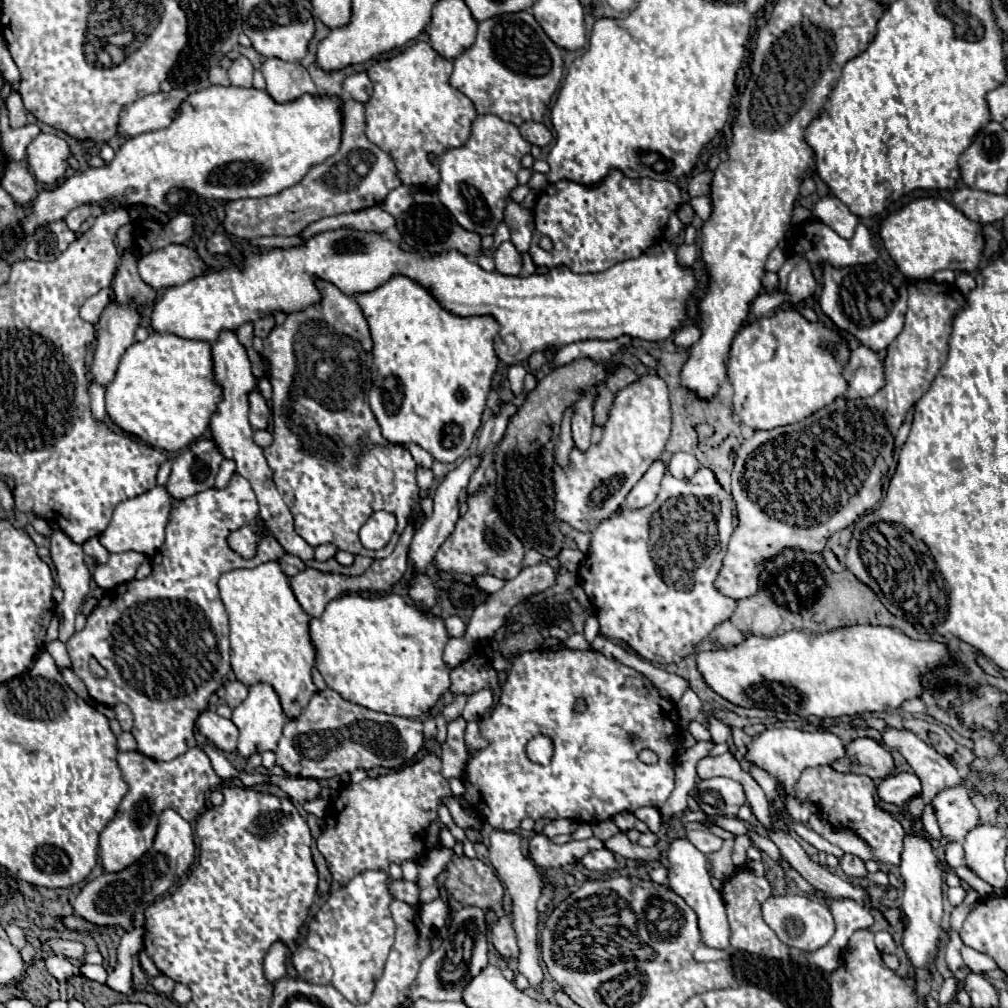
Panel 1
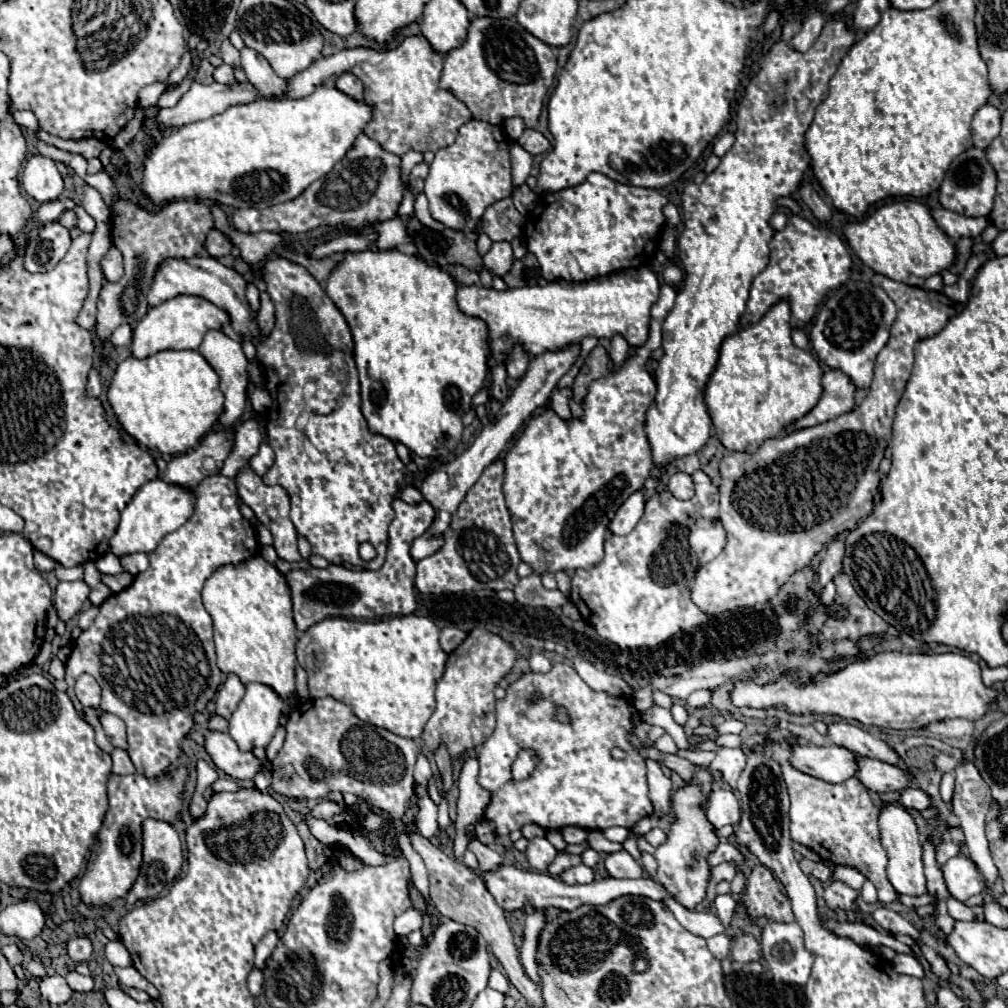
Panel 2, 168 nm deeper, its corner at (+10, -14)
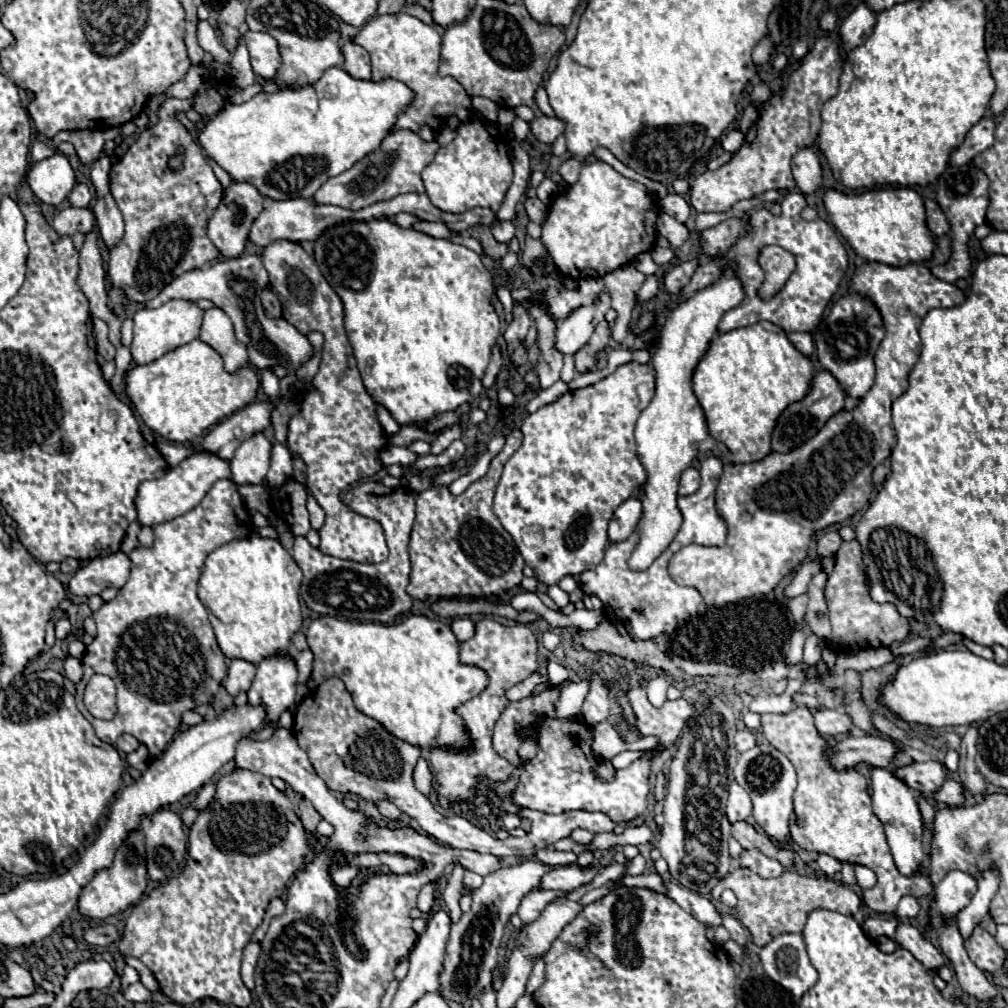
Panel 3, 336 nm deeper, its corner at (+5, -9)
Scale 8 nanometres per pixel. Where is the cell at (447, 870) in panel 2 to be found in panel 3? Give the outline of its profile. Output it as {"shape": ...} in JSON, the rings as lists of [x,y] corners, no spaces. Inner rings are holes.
{"shape":[[[380,802],[378,810],[388,820],[402,820],[402,812],[396,806],[392,806],[392,802]]]}

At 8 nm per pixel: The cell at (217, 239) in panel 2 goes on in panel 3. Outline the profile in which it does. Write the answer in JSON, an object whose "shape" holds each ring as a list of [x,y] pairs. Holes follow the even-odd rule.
{"shape":[[[232,182],[232,186],[224,192],[224,198],[222,198],[216,214],[208,222],[208,238],[222,252],[222,256],[236,258],[244,252],[246,240],[250,234],[250,226],[258,218],[260,210],[264,208],[264,200],[266,198],[260,198],[260,194],[256,194],[256,190],[252,190],[252,184],[248,184],[248,182],[242,182],[242,184]]]}

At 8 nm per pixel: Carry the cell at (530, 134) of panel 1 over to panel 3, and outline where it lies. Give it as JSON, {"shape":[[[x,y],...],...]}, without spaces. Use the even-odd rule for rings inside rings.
{"shape":[[[540,116],[540,118],[534,118],[530,122],[530,128],[532,128],[532,134],[538,142],[544,142],[544,144],[552,144],[562,132],[564,132],[564,122],[560,118],[548,118],[548,116]]]}

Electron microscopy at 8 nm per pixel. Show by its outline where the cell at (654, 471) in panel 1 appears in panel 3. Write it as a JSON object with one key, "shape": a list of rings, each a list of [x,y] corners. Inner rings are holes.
{"shape":[[[632,496],[626,502],[622,502],[614,512],[608,528],[608,538],[612,542],[626,540],[636,530],[640,518],[642,518],[642,502]]]}

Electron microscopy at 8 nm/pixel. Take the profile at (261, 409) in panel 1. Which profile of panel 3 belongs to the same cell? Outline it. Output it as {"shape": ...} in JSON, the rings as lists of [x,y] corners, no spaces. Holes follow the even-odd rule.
{"shape":[[[256,432],[252,438],[244,440],[230,462],[234,484],[262,484],[270,468],[270,448],[272,444],[262,432]]]}

